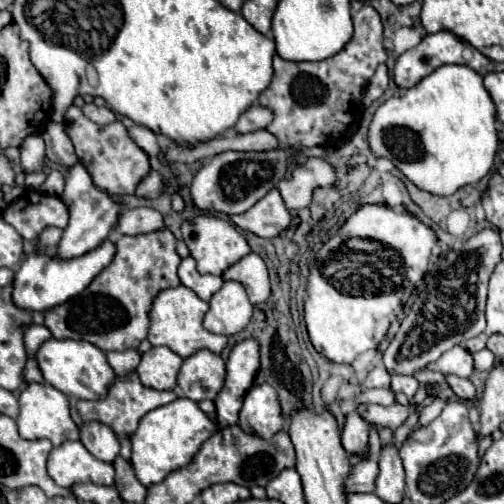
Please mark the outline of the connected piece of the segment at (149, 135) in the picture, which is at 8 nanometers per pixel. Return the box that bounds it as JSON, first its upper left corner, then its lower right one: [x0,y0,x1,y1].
[128,122,160,156]

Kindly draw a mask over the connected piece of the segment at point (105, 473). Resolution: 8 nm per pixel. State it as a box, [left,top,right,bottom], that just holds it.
[48,440,114,488]

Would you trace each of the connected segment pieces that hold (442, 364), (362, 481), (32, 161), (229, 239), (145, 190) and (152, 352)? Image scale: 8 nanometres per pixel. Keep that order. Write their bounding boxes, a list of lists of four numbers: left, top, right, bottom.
[[426,346,474,378],[346,458,380,492],[22,134,44,172],[182,214,250,276],[136,170,164,198],[136,346,184,390]]

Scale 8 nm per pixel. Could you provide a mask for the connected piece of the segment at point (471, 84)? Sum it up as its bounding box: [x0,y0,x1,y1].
[368,66,498,196]

